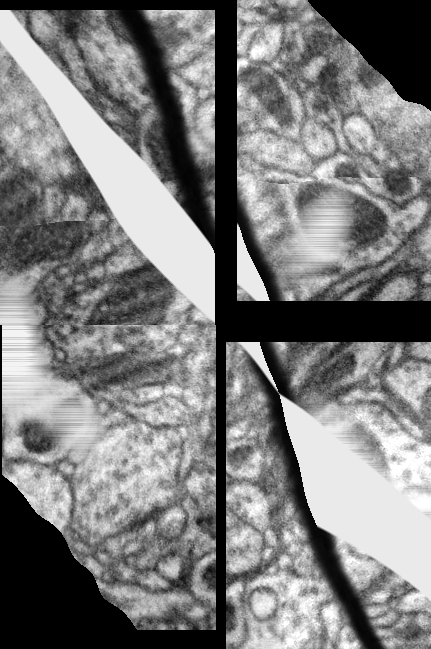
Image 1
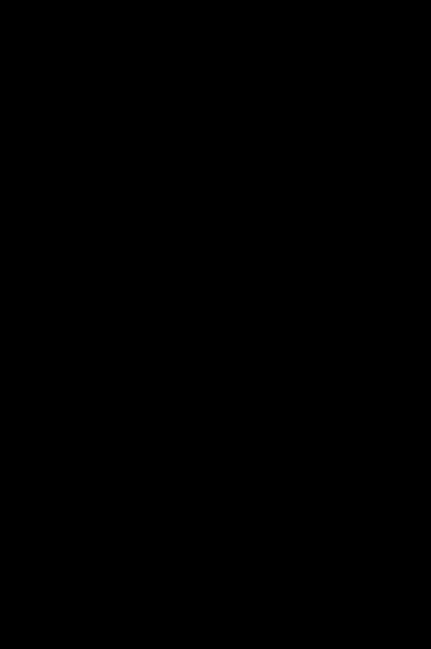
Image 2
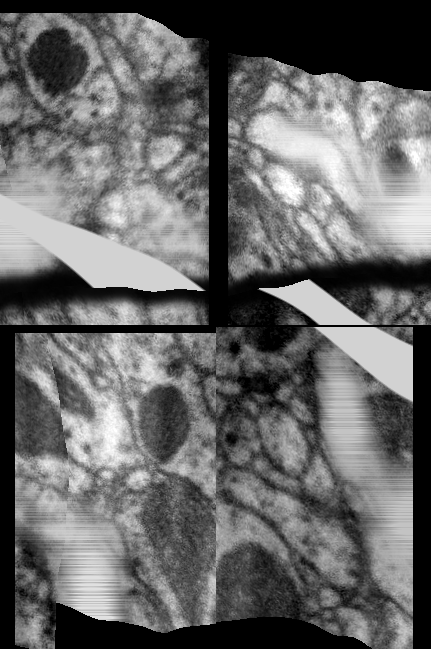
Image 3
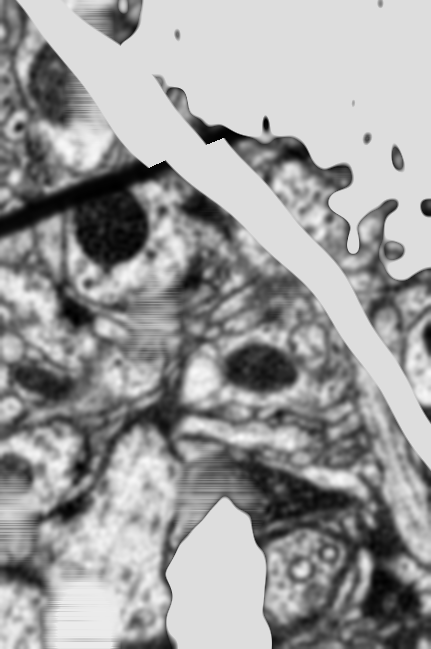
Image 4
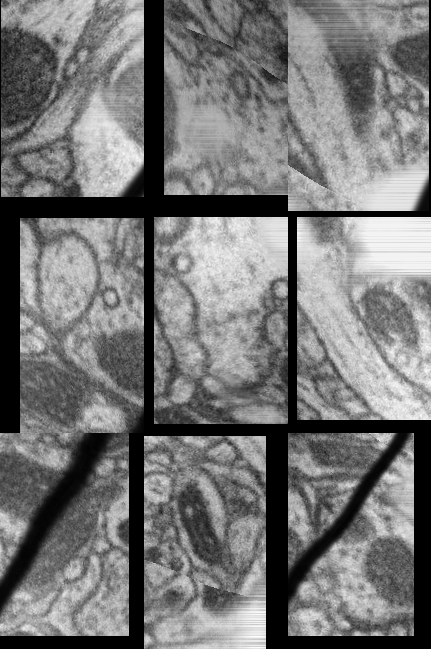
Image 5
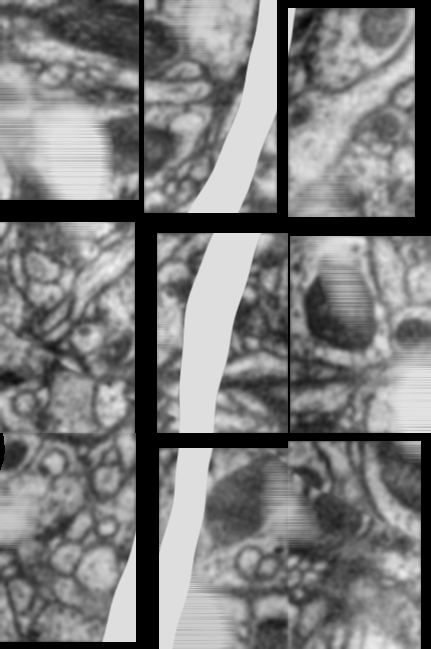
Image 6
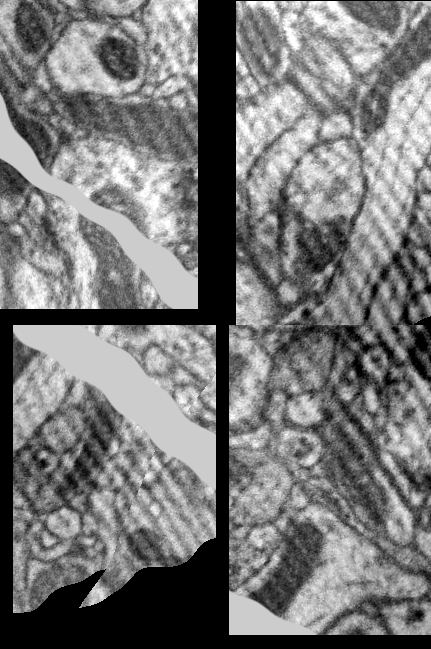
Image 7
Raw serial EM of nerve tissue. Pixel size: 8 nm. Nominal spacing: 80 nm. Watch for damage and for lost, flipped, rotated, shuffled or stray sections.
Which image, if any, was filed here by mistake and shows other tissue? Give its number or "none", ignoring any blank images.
3

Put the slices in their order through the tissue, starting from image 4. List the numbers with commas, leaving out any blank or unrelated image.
4, 6, 1, 5, 7

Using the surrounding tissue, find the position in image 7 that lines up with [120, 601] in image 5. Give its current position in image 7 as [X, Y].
[189, 39]

